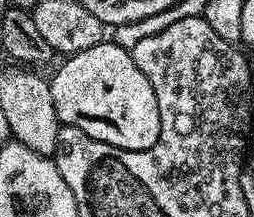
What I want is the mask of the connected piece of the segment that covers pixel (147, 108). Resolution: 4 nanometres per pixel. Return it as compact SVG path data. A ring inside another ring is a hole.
M112 40L95 44L95 48L87 48L87 52L68 55L65 62L53 78L48 79L51 88L51 100L55 100L57 119L66 126L79 128L88 138L99 140L103 144L111 144L120 150L146 150L159 140L159 104L155 104L155 88L151 88L151 80L139 72L139 64L135 64L132 53Z

